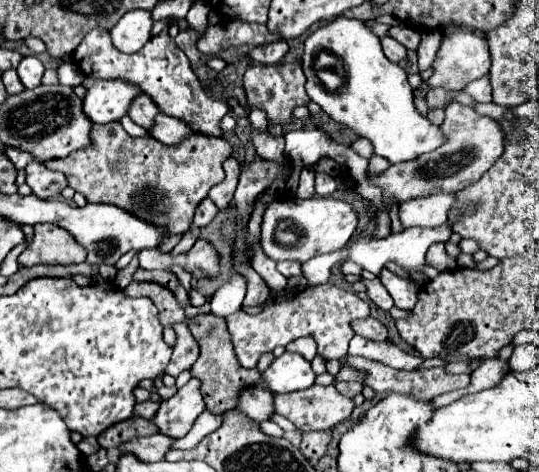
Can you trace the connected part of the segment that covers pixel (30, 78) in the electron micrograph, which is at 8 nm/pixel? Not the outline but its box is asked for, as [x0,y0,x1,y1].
[18,57,44,89]

